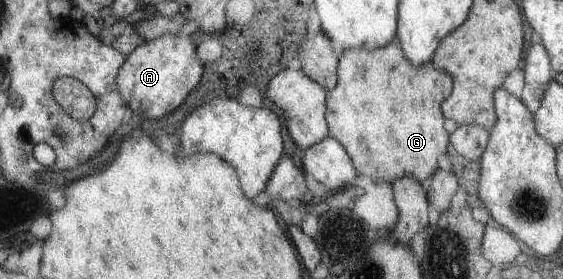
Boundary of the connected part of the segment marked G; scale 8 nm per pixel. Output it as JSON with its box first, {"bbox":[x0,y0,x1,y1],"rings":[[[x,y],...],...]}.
{"bbox":[326,39,453,185],"rings":[[[394,39],[388,42],[384,47],[376,48],[368,51],[364,48],[345,49],[341,54],[338,54],[338,61],[336,64],[336,83],[331,90],[326,91],[326,123],[329,128],[328,136],[334,138],[342,144],[346,153],[350,156],[350,161],[353,166],[357,168],[358,176],[368,177],[373,182],[379,179],[386,183],[392,184],[395,179],[399,177],[414,177],[419,184],[424,185],[426,180],[436,171],[437,158],[445,152],[447,148],[447,132],[443,130],[443,115],[440,106],[442,102],[450,96],[451,89],[453,88],[453,79],[450,74],[445,71],[440,71],[435,68],[430,61],[420,65],[413,65],[405,58],[403,54],[401,43]]]}

